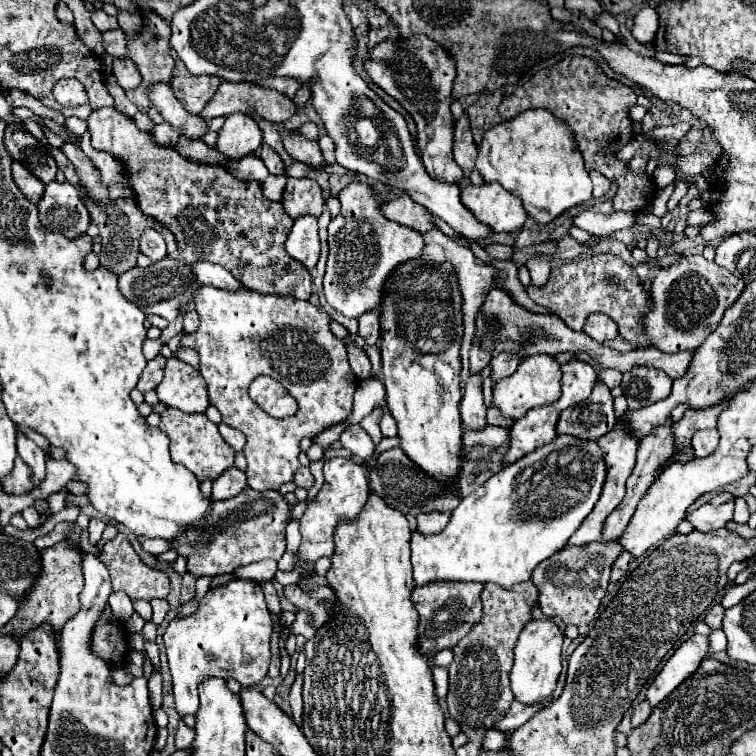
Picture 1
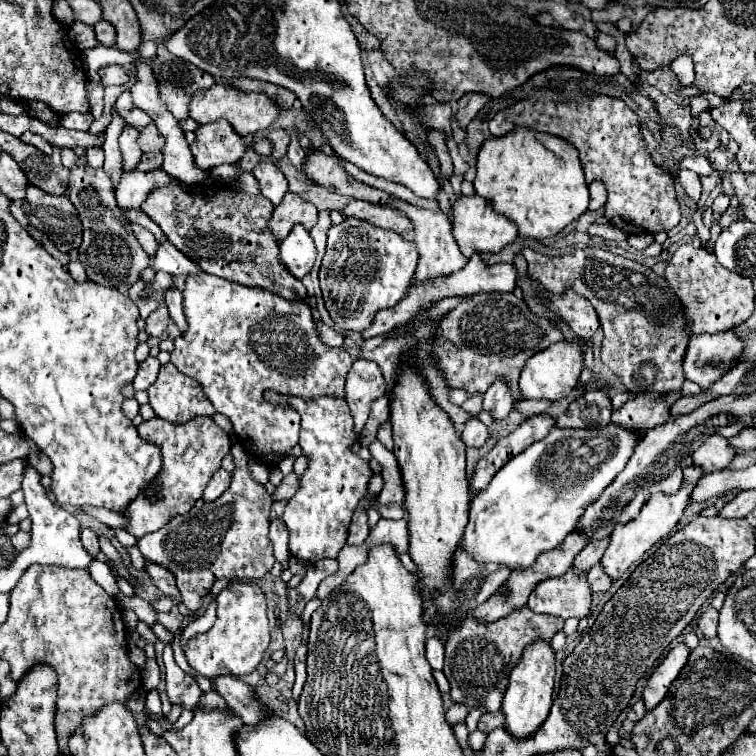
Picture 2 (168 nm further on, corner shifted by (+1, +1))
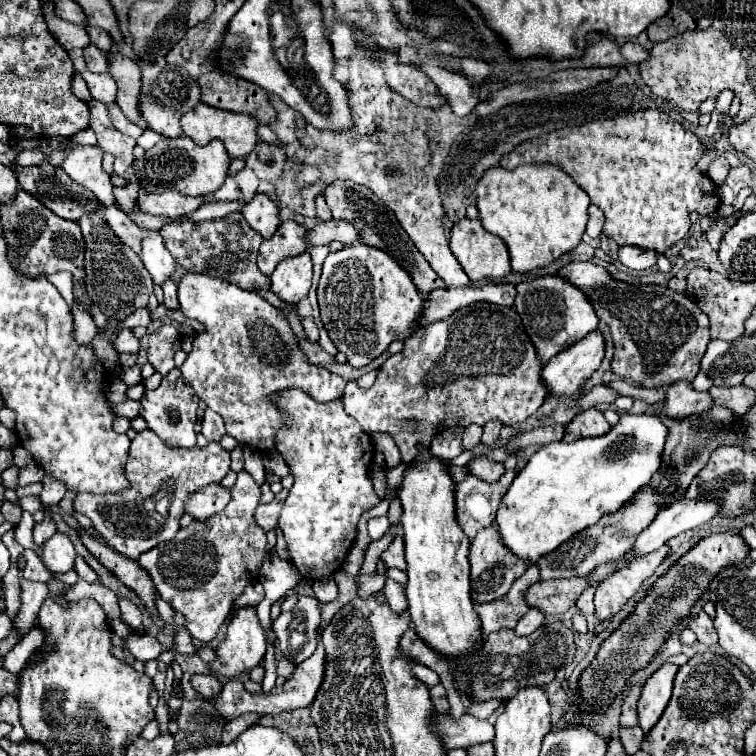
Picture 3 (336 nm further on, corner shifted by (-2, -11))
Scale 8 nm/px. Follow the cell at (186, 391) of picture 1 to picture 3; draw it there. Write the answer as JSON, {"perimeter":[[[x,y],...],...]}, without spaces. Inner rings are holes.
{"perimeter":[[[174,368],[168,372],[160,386],[156,390],[144,392],[144,398],[140,400],[140,416],[146,420],[148,428],[164,440],[164,444],[174,448],[192,448],[196,446],[196,434],[194,434],[194,422],[196,422],[196,410],[198,410],[198,396],[184,384],[182,372]]]}

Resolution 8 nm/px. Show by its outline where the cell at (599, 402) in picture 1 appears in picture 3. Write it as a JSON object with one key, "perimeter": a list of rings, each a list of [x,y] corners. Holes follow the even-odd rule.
{"perimeter":[[[590,408],[590,410],[578,412],[574,416],[574,420],[566,426],[564,440],[574,442],[574,440],[580,440],[586,436],[602,436],[608,430],[610,430],[610,424],[604,420],[602,412],[596,408]]]}

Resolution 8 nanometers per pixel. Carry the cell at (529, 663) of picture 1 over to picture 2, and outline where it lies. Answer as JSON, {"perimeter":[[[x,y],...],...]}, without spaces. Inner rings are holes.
{"perimeter":[[[535,640],[525,646],[521,654],[521,662],[515,664],[509,676],[509,686],[501,704],[503,714],[507,716],[505,728],[517,736],[531,736],[549,716],[551,700],[553,700],[553,678],[555,678],[555,650],[549,640]]]}

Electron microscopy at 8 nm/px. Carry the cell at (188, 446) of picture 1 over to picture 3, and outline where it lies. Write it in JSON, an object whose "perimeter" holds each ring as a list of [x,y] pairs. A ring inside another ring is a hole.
{"perimeter":[[[142,430],[130,444],[126,478],[130,486],[124,492],[108,496],[80,494],[74,500],[74,510],[86,514],[92,520],[92,528],[104,538],[104,542],[128,556],[138,558],[164,540],[170,540],[180,528],[180,516],[184,514],[186,498],[202,486],[220,482],[230,472],[230,454],[216,442],[204,448],[172,448],[166,446],[152,430]]]}

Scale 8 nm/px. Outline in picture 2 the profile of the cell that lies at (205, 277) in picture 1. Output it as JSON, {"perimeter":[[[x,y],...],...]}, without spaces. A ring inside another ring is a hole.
{"perimeter":[[[165,242],[165,244],[159,244],[157,248],[157,254],[155,254],[155,262],[153,262],[153,270],[159,272],[169,272],[169,274],[183,274],[183,276],[189,276],[193,272],[199,272],[201,268],[189,260],[185,254],[181,254],[173,244]]]}

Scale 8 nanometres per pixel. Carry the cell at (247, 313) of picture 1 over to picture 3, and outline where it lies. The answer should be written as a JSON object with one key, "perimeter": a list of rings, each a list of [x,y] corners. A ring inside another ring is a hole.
{"perimeter":[[[186,272],[178,282],[178,302],[180,302],[180,312],[186,318],[198,320],[206,326],[206,332],[194,338],[194,348],[180,368],[184,382],[194,388],[198,398],[204,400],[208,408],[212,408],[224,418],[226,432],[232,438],[236,438],[240,444],[256,448],[262,454],[274,448],[274,434],[284,418],[280,410],[270,402],[270,396],[276,392],[282,392],[286,388],[302,388],[318,402],[338,400],[344,394],[346,382],[338,374],[328,372],[326,368],[312,366],[304,358],[286,318],[256,292],[240,290],[226,280],[210,278],[200,272]]]}

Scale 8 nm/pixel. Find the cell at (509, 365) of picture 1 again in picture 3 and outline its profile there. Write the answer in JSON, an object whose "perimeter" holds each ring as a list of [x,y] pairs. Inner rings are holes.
{"perimeter":[[[492,420],[490,424],[486,424],[484,434],[482,434],[482,444],[484,446],[496,446],[496,442],[500,438],[500,430],[502,430],[502,424],[498,420]]]}

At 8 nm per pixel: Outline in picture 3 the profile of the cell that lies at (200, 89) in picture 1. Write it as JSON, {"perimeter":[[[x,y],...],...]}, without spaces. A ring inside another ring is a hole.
{"perimeter":[[[150,64],[142,68],[142,88],[140,88],[140,114],[146,122],[148,130],[162,134],[166,138],[182,136],[182,128],[178,124],[180,116],[192,110],[200,102],[200,88],[196,80],[180,66],[158,66]]]}

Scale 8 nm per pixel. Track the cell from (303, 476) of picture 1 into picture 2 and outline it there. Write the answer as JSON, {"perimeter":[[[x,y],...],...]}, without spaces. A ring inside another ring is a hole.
{"perimeter":[[[289,472],[285,478],[283,478],[283,482],[277,486],[277,492],[275,492],[275,496],[273,496],[273,500],[289,500],[295,492],[297,492],[297,484],[299,484],[299,474],[295,474],[295,472]]]}

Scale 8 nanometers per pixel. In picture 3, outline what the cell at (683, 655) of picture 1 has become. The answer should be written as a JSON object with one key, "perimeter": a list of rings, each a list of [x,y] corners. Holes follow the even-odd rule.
{"perimeter":[[[664,664],[644,684],[642,696],[638,700],[638,724],[644,734],[654,728],[654,724],[660,720],[664,708],[668,706],[676,672],[678,672],[678,666]]]}

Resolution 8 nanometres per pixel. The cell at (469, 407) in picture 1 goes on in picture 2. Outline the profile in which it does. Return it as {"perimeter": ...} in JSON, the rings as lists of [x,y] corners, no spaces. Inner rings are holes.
{"perimeter":[[[471,416],[465,424],[463,424],[463,432],[461,432],[461,440],[467,444],[467,446],[483,446],[485,440],[487,440],[487,426],[477,418],[477,416]]]}

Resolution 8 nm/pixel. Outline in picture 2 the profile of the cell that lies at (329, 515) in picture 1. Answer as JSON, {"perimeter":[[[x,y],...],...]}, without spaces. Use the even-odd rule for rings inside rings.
{"perimeter":[[[323,396],[305,402],[297,398],[297,410],[301,416],[299,446],[303,454],[309,456],[309,468],[301,476],[299,492],[289,500],[283,512],[283,522],[289,530],[291,554],[305,562],[317,562],[321,558],[337,558],[339,550],[347,544],[351,516],[365,496],[373,472],[365,460],[349,450],[355,442],[355,434],[345,400]]]}

